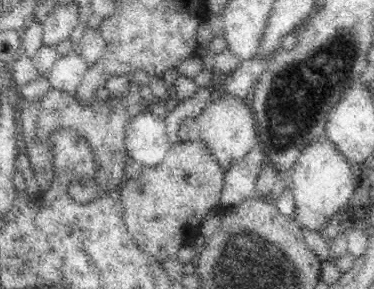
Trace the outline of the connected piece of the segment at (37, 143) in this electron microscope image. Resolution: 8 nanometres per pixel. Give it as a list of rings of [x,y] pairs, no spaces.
[[[137,84],[126,89],[122,97],[112,96],[106,101],[98,100],[92,106],[82,106],[72,95],[49,90],[42,99],[28,101],[18,107],[22,140],[40,193],[50,191],[54,181],[54,160],[52,160],[54,148],[50,144],[50,139],[60,129],[71,129],[78,137],[85,139],[96,154],[96,164],[98,164],[95,180],[74,181],[68,186],[68,196],[74,202],[86,205],[100,189],[106,191],[123,187],[125,182],[123,173],[127,159],[125,150],[127,125],[136,115],[147,112],[147,105],[141,97],[141,88]]]

